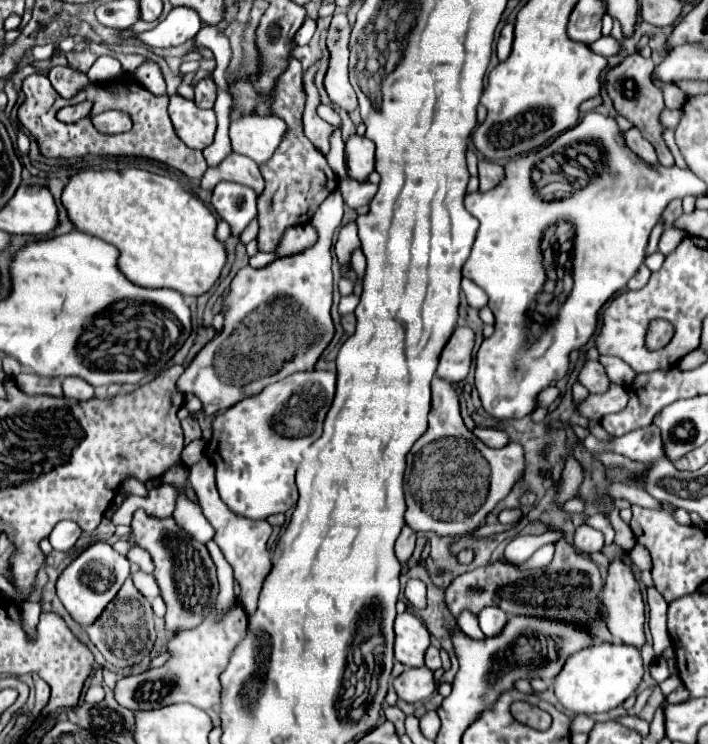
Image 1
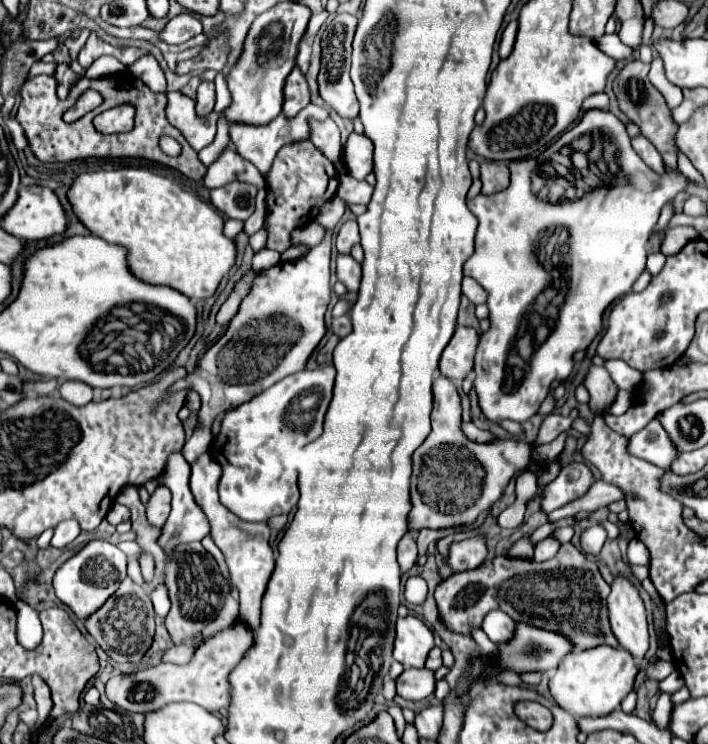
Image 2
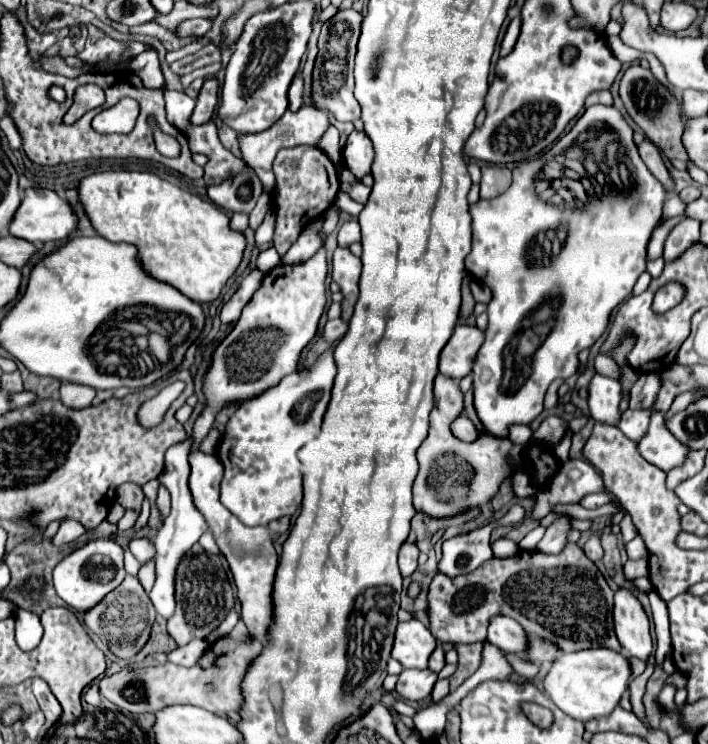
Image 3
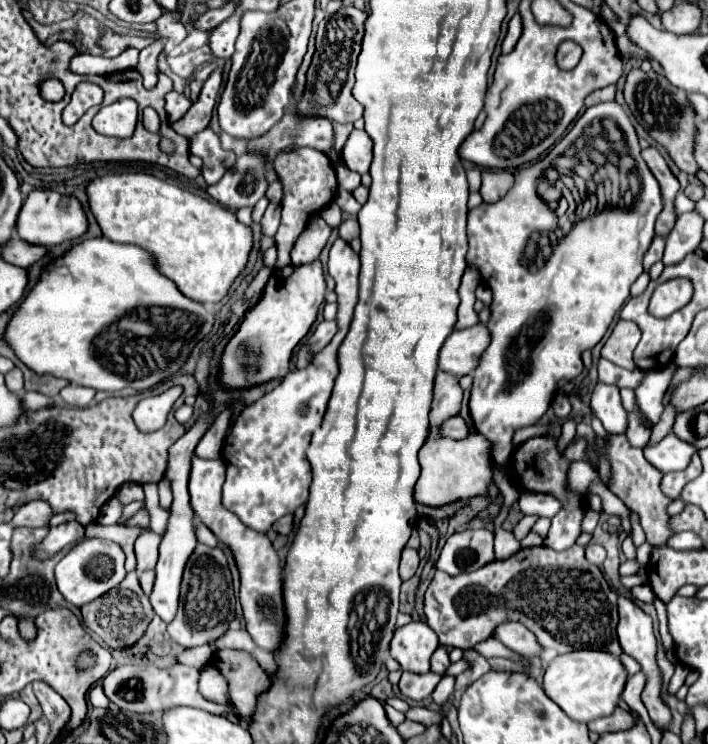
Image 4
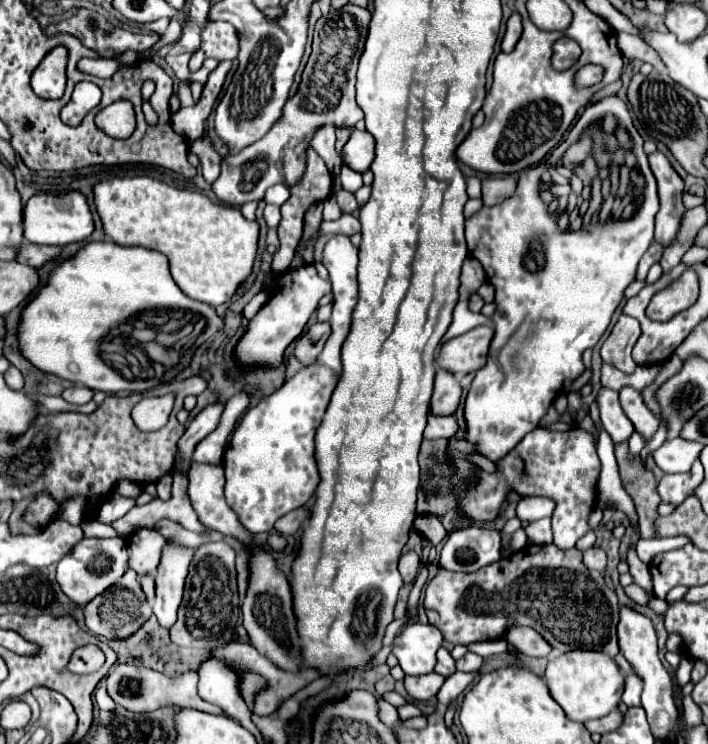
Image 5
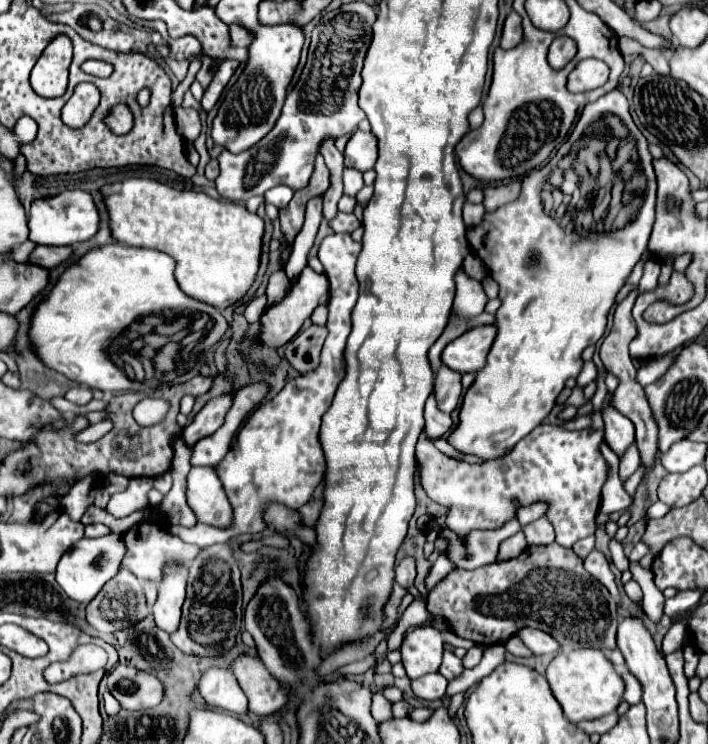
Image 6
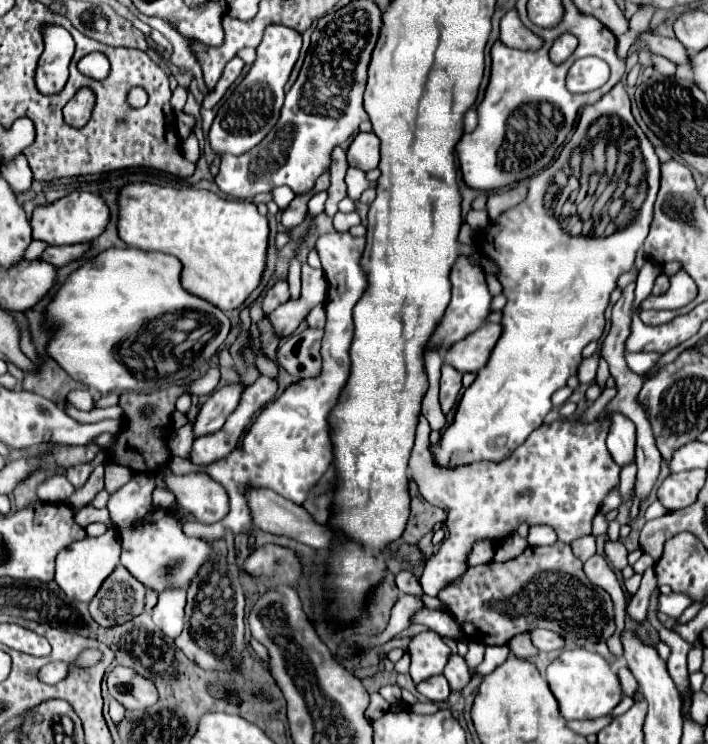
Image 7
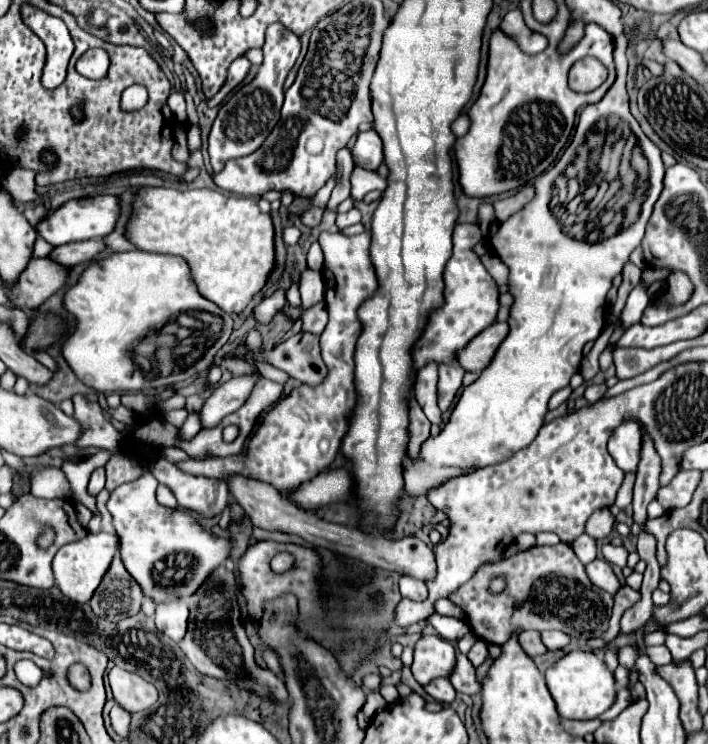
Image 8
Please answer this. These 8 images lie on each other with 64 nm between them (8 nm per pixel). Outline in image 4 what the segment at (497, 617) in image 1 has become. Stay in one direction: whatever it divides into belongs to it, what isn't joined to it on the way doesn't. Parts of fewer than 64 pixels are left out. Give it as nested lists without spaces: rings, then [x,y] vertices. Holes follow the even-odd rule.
[[[518,622],[500,624],[494,632],[494,638],[498,638],[504,646],[508,646],[510,650],[514,650],[520,656],[538,658],[544,654],[544,648],[540,648],[540,642],[536,640],[536,636],[532,636],[532,632],[528,632],[528,628],[524,628]]]

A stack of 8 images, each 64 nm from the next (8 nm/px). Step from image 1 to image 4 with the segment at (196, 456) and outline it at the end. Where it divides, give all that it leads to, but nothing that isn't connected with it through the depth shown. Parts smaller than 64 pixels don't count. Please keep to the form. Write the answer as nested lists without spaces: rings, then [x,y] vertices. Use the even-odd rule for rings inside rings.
[[[318,260],[304,266],[286,266],[274,270],[260,302],[252,308],[252,312],[246,312],[240,330],[232,336],[222,354],[222,386],[248,388],[278,376],[286,376],[292,350],[316,320],[324,296],[326,280],[324,268]]]

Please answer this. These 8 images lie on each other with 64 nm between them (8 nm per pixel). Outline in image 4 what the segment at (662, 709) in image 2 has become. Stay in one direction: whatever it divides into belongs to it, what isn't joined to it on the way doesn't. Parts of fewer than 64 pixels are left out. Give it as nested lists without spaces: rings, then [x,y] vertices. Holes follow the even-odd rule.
[[[678,662],[678,664],[676,664],[676,672],[674,672],[674,676],[672,676],[670,684],[668,684],[668,692],[672,692],[672,694],[674,694],[674,692],[684,684],[684,680],[686,680],[688,672],[690,672],[690,668],[684,668],[684,666]]]

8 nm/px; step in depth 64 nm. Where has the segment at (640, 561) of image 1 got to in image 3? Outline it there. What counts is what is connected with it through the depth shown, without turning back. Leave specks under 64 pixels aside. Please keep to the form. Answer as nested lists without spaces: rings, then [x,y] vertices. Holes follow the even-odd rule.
[[[640,534],[626,546],[626,550],[628,550],[628,558],[632,558],[632,560],[638,560],[638,558],[646,558],[648,556],[646,546],[644,546],[644,540],[642,540]]]

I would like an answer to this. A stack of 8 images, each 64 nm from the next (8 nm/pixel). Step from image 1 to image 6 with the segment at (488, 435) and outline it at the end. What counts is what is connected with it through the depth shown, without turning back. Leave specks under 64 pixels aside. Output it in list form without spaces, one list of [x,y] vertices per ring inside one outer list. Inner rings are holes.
[[[434,392],[430,394],[430,398],[426,400],[426,406],[424,406],[424,420],[426,420],[426,434],[430,440],[436,440],[440,436],[444,436],[450,426],[452,426],[452,420],[448,414],[440,412],[436,408],[436,398],[434,398]]]

